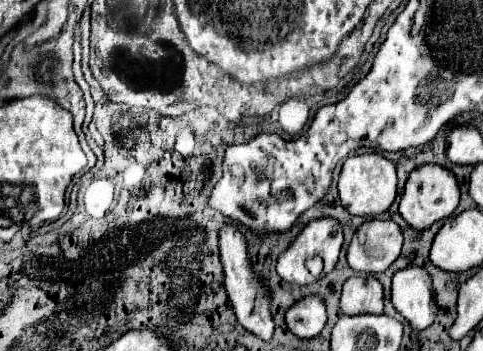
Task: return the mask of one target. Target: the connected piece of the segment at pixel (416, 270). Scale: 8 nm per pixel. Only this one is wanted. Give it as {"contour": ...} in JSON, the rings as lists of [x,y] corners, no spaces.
{"contour":[[[409,264],[393,276],[391,300],[399,314],[409,320],[415,330],[425,330],[433,324],[437,314],[437,304],[433,296],[431,276],[425,266]]]}

